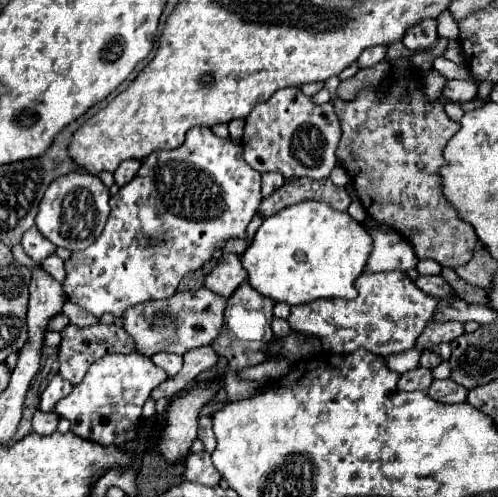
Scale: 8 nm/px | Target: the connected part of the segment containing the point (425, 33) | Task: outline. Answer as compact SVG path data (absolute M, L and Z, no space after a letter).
M426 19L424 23L418 23L416 27L412 27L412 31L408 31L408 35L404 35L402 43L406 45L406 49L416 53L416 51L424 51L424 49L432 47L436 43L436 39L438 39L436 19Z

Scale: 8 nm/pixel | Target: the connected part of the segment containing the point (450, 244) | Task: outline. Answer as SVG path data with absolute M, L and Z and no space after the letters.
M406 57L396 59L394 63L402 69L392 77L388 93L382 93L380 89L364 89L354 101L336 101L336 115L342 125L342 139L336 155L354 179L356 193L372 219L390 225L400 235L404 235L412 243L420 259L434 259L444 267L454 269L472 259L472 251L478 241L474 227L468 227L468 223L464 223L456 213L456 207L452 207L452 203L448 203L448 199L444 197L442 177L438 173L440 167L446 165L442 151L460 129L460 123L448 119L440 101L426 101L420 89L420 73L408 65Z

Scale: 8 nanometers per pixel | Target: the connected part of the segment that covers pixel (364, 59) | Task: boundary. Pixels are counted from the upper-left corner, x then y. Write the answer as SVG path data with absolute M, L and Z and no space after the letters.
M372 47L368 51L364 51L356 63L358 63L358 69L366 69L366 67L372 67L376 63L380 63L384 59L384 53L386 53L386 47Z

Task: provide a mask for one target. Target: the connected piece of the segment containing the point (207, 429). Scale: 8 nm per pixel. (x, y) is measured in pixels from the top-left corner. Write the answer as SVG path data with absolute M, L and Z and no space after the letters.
M200 417L200 425L198 425L198 439L204 443L204 451L212 453L216 447L214 441L214 433L212 433L212 419L210 417Z

